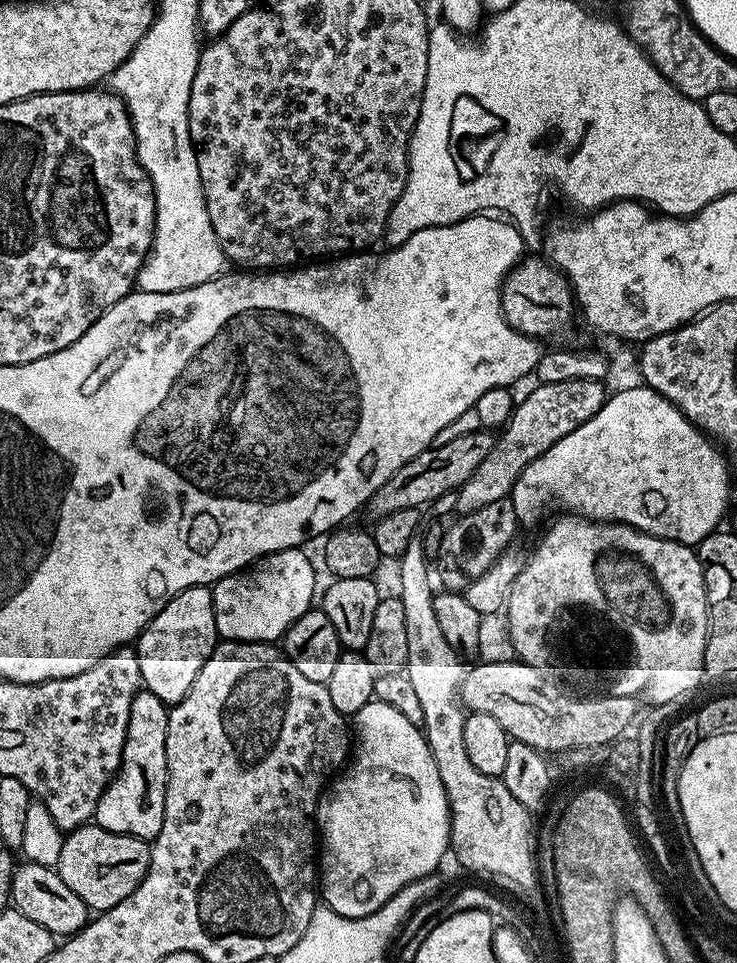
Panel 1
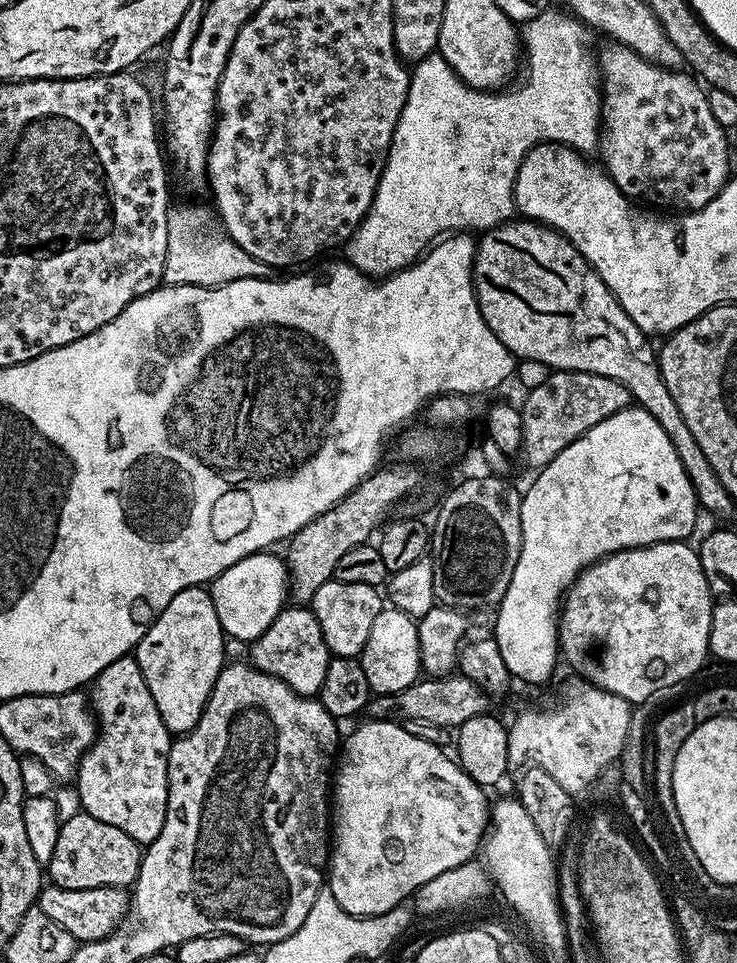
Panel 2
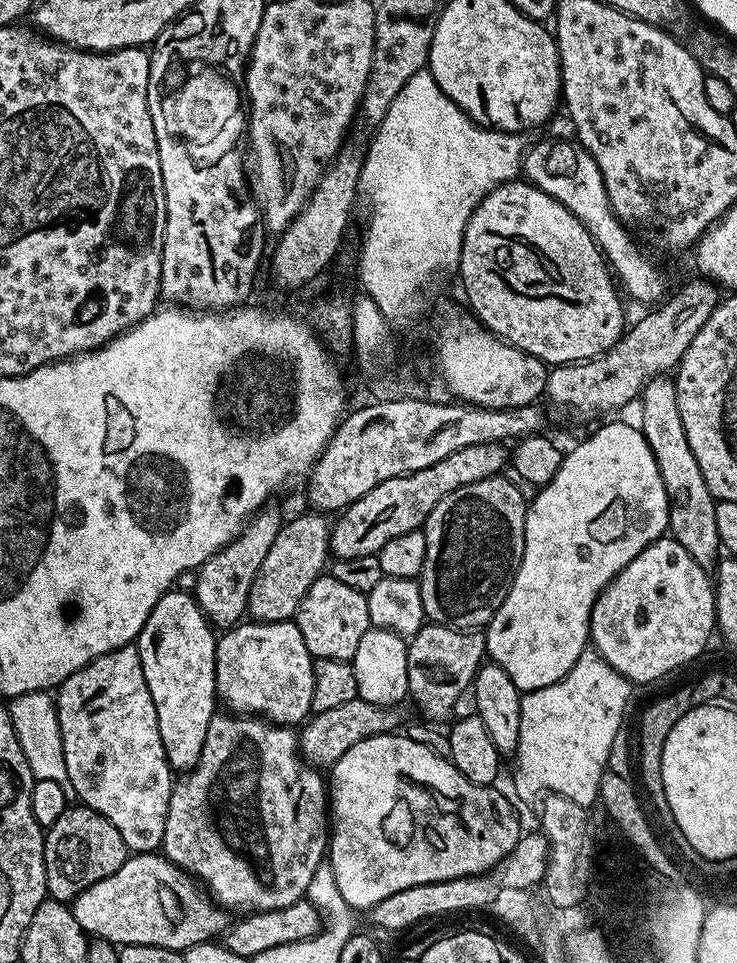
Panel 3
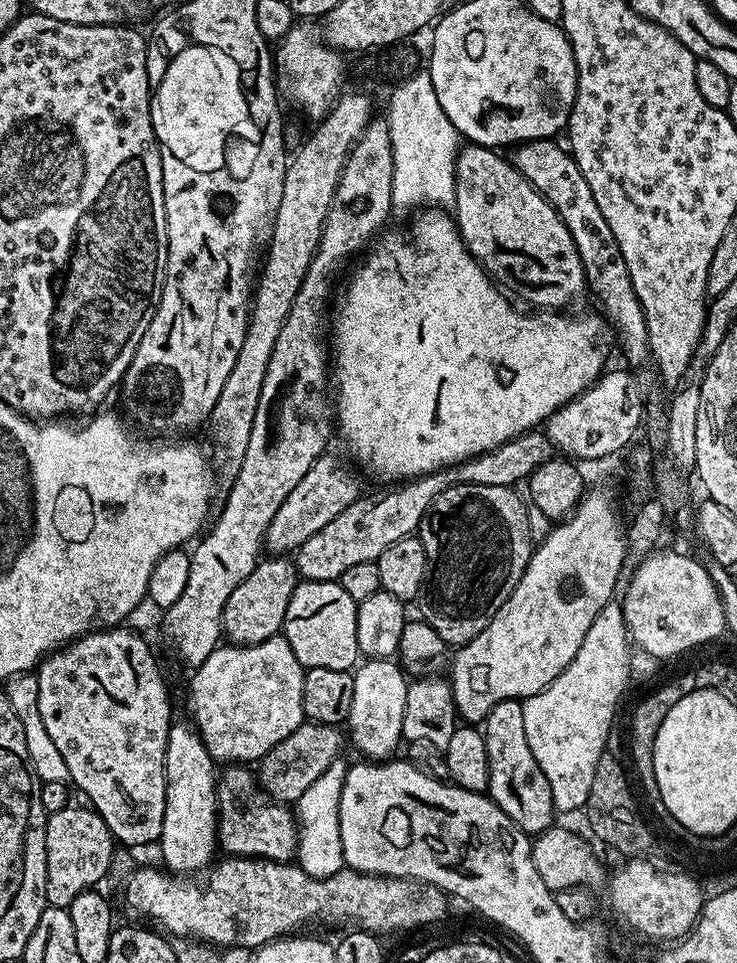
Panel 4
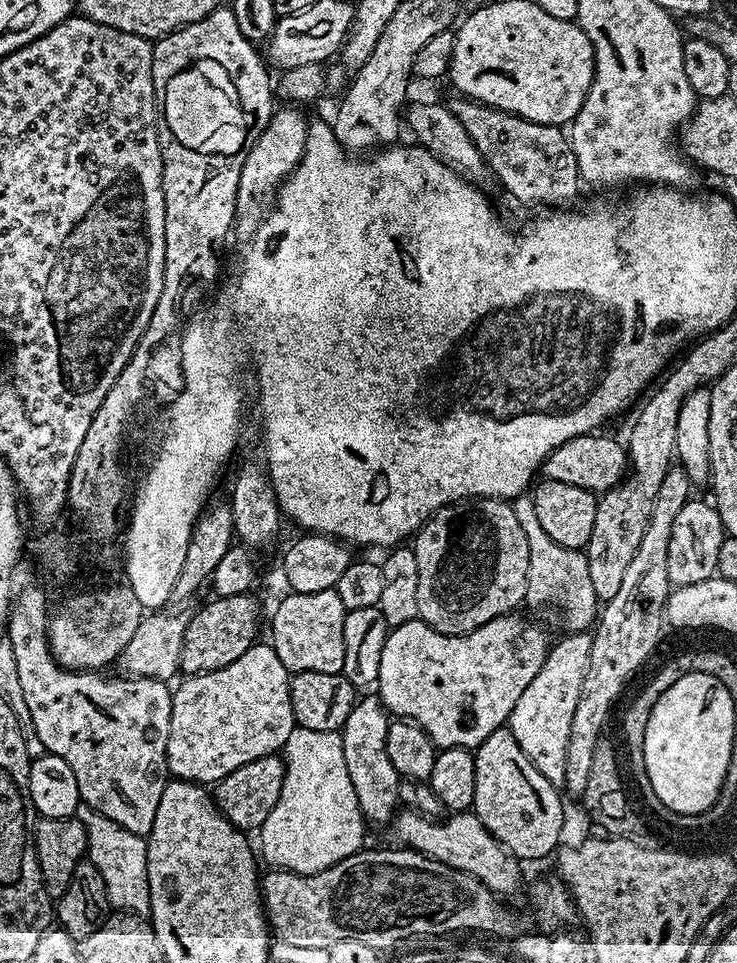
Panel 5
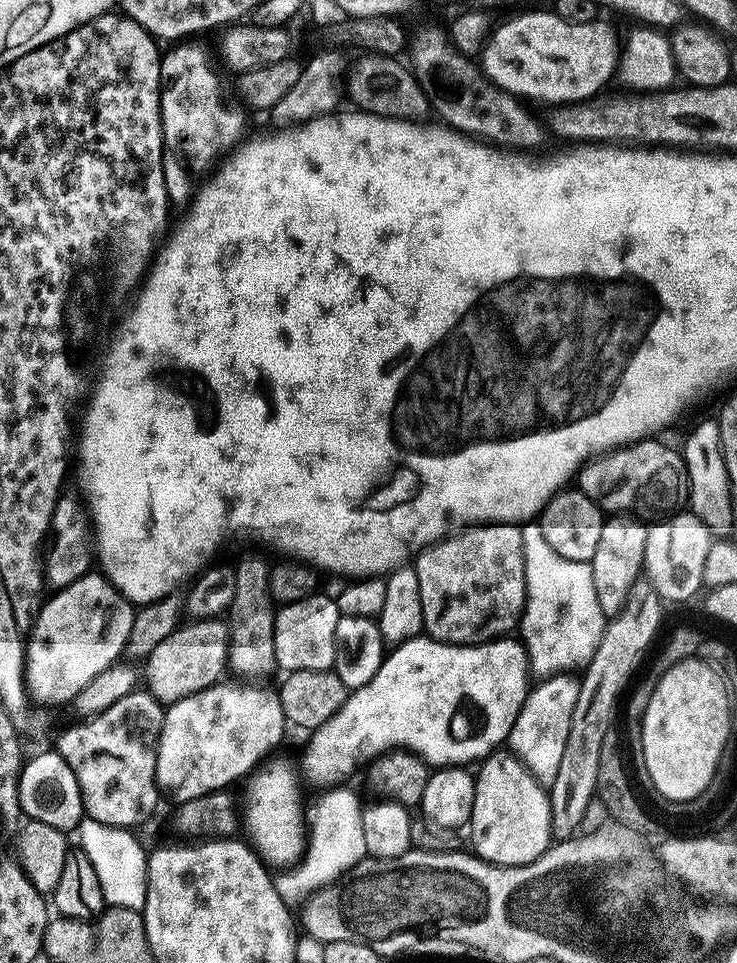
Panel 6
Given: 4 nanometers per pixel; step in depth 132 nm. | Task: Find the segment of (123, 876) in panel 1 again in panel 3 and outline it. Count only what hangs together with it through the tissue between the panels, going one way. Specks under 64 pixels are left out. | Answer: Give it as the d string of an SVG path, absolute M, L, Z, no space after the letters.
M69 806L44 833L44 865L48 896L71 902L76 895L102 878L110 878L118 866L128 861L130 853L122 842L122 834L102 814L92 808Z

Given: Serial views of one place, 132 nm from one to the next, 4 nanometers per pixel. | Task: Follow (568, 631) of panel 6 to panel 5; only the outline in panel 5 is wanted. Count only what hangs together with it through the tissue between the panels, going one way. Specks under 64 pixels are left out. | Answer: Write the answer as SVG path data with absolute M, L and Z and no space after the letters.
M521 495L512 504L512 509L514 514L518 514L518 522L522 522L522 530L526 530L526 542L530 542L527 599L536 604L560 600L561 606L564 607L564 620L572 627L569 629L573 633L591 629L598 616L598 601L594 594L594 586L590 586L587 555L579 548L558 546L558 542L554 542L554 538L550 538L550 534L542 530L531 495Z

